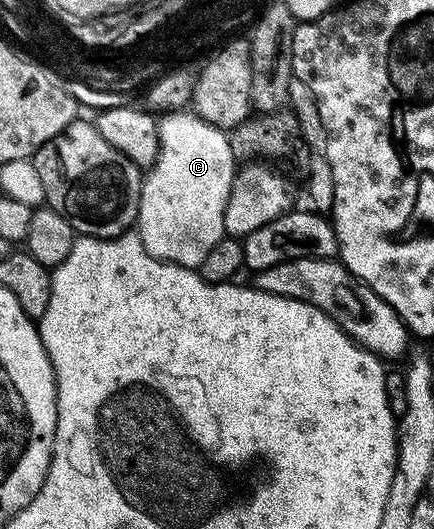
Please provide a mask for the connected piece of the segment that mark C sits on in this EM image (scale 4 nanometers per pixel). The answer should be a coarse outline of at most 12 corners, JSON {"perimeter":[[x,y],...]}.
{"perimeter":[[190,110],[157,121],[136,231],[197,269],[226,236],[236,157]]}

